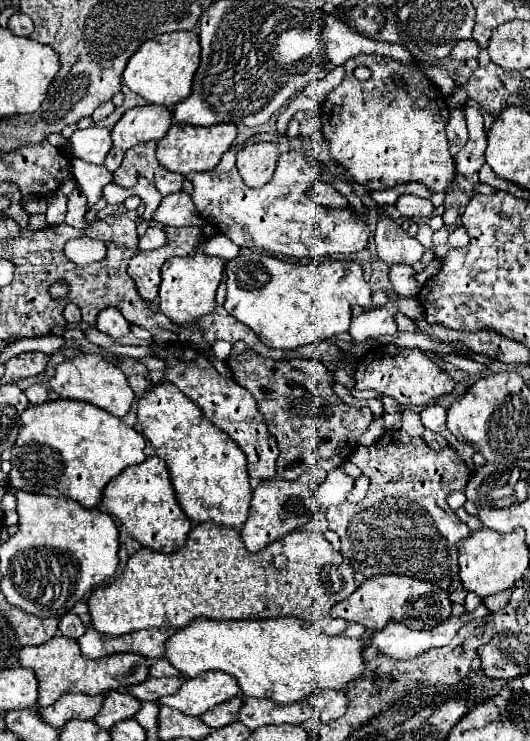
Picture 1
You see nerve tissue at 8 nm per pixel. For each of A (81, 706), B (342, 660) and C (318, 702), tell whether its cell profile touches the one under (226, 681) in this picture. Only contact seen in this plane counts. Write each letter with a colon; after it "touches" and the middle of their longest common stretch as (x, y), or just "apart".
A: apart
B: touches (219, 670)
C: apart

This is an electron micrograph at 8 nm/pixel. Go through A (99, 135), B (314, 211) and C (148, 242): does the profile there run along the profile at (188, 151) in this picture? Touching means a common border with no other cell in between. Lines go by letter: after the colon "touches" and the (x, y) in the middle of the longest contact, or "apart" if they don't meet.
A: apart
B: touches (200, 172)
C: apart

